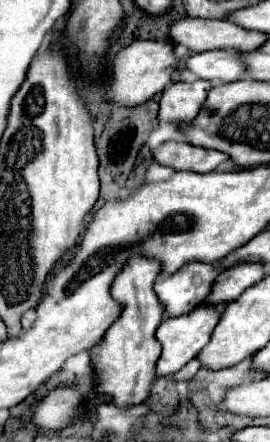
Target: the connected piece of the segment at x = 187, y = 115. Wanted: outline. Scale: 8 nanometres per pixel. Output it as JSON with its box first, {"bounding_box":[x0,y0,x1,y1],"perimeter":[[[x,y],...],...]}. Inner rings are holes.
{"bounding_box":[158,81,212,129],"perimeter":[[[194,81],[194,83],[172,83],[162,91],[158,121],[168,123],[174,129],[182,129],[192,123],[200,113],[202,103],[206,101],[208,91],[212,89],[210,81]]]}

